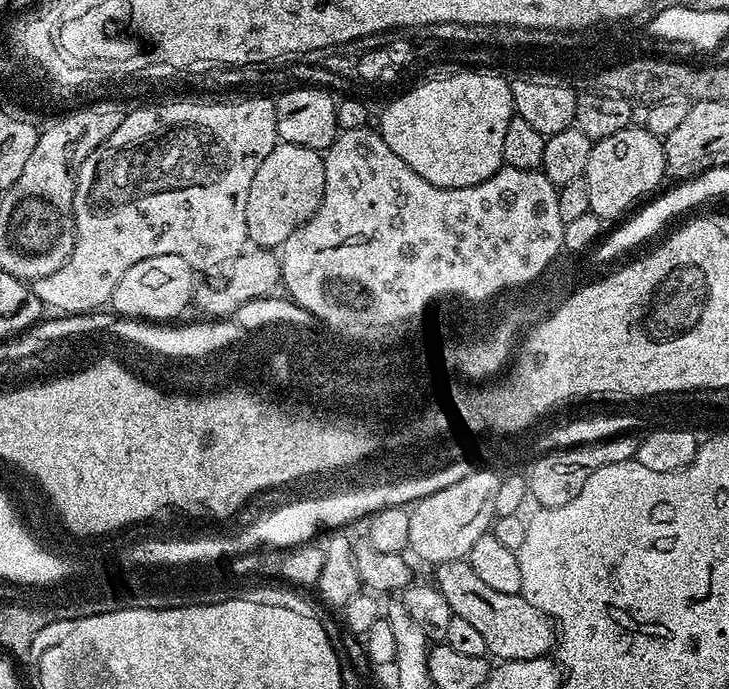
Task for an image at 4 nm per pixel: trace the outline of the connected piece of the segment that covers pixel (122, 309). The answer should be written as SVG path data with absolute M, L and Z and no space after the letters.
M158 254L158 258L146 258L138 266L130 266L122 282L114 290L110 301L111 311L121 316L139 320L172 322L188 308L192 300L192 276L194 270L178 254Z

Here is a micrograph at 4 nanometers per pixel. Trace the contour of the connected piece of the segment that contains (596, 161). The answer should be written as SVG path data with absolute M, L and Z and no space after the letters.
M629 126L618 130L618 134L610 134L610 138L595 141L590 150L590 162L586 162L584 181L590 190L589 212L600 217L601 221L608 222L615 216L620 216L635 200L643 201L647 192L655 193L660 179L665 179L664 146L661 137L650 134L643 126Z

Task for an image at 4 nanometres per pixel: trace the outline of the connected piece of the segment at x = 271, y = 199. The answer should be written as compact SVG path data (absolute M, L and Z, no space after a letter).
M277 143L266 162L258 166L258 174L250 182L250 198L246 198L246 230L255 247L279 249L318 210L324 193L324 157L315 148Z

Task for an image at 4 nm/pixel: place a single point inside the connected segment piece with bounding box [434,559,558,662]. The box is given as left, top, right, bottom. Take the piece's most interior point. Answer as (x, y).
(513, 630)

